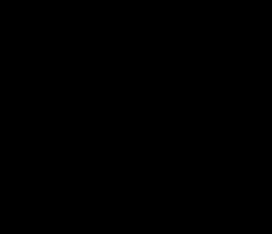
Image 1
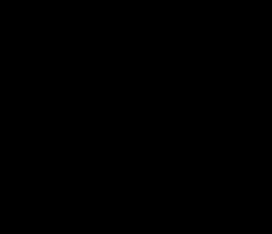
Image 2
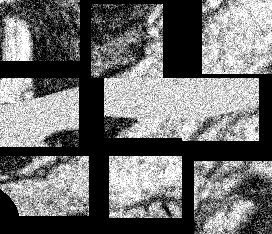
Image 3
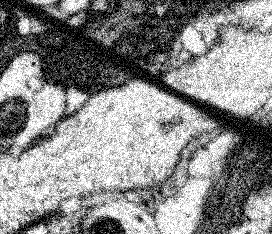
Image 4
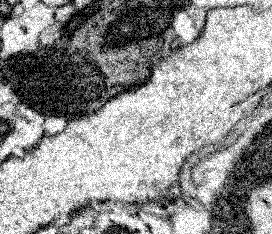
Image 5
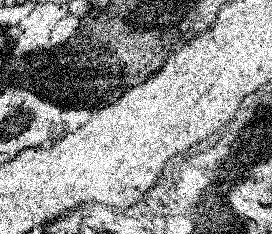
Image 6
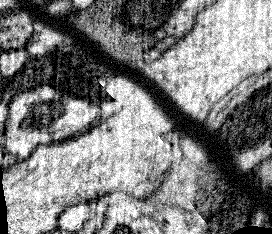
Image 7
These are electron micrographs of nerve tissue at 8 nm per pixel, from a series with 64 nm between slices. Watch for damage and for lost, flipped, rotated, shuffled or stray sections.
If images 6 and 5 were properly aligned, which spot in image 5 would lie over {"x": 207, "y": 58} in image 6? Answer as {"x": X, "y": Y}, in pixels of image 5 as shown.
{"x": 192, "y": 63}

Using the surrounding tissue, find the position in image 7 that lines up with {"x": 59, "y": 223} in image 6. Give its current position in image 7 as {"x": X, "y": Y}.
{"x": 79, "y": 218}

